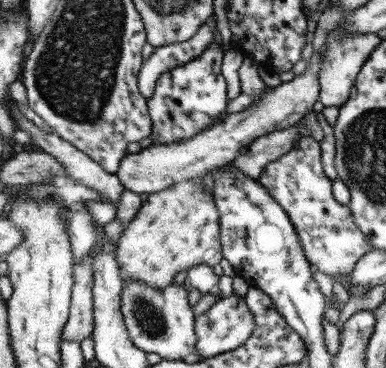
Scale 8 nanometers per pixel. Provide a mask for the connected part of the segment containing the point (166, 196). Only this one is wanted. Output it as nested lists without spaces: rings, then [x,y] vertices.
[[[192,178],[178,182],[175,186],[148,195],[137,216],[130,222],[127,230],[118,242],[116,259],[125,280],[142,280],[151,288],[165,290],[173,284],[179,272],[185,272],[194,266],[207,264],[215,266],[224,258],[224,246],[221,242],[220,210],[213,192],[209,192],[202,184],[203,178]]]

